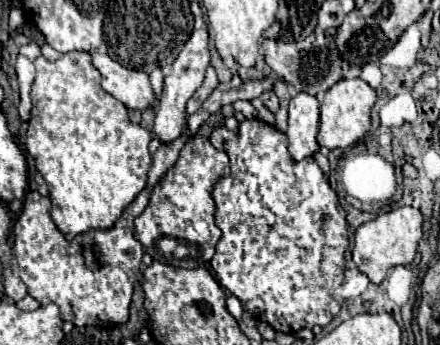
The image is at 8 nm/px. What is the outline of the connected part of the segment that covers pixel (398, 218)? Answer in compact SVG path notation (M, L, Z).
M404 206L380 214L378 218L364 222L356 228L356 240L352 248L352 260L360 272L364 272L370 282L380 284L386 272L400 264L410 264L416 256L416 246L422 238L422 214L416 208Z

